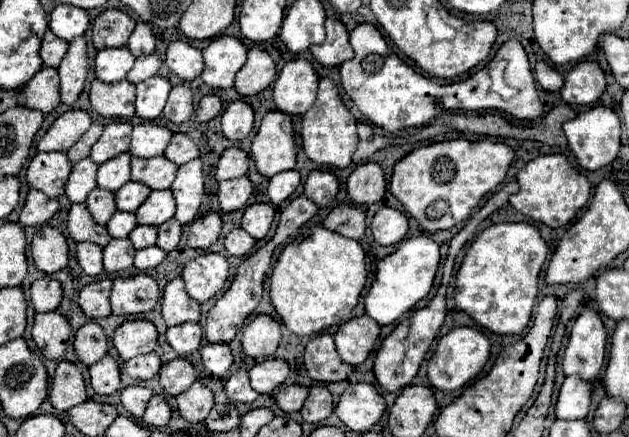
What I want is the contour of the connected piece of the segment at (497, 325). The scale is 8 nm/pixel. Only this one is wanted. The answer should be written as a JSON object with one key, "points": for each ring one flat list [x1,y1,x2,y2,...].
{"points":[[513,222,485,228,469,246,457,272,457,306,495,334,519,334,531,320,537,298,537,280,545,258,547,244,533,224]]}

